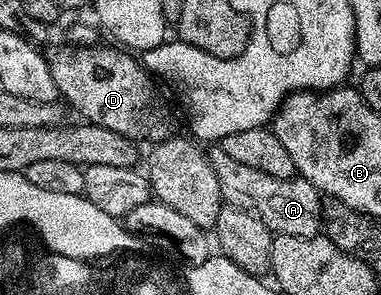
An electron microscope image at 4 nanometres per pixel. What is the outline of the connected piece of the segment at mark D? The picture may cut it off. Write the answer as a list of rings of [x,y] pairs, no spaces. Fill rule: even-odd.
[[[66,46],[50,52],[47,64],[53,73],[53,81],[57,81],[62,102],[68,108],[71,106],[73,110],[80,111],[86,122],[113,129],[113,133],[121,133],[140,144],[154,145],[173,135],[171,107],[163,100],[155,84],[158,82],[134,54],[124,53],[114,46]]]

